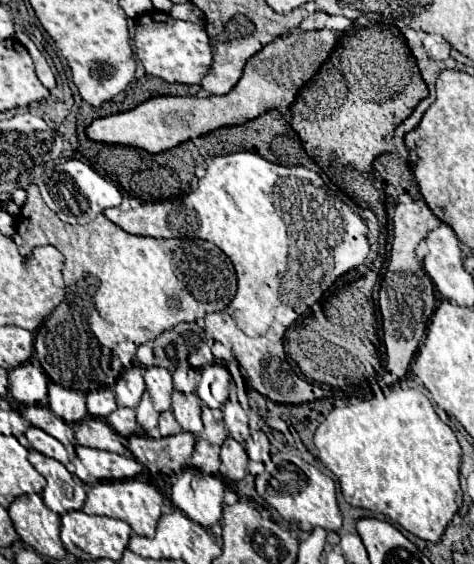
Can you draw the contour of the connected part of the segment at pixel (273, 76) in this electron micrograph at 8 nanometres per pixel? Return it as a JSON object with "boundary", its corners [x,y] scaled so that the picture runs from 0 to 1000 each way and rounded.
{"boundary":[[[686,50],[589,64],[576,74],[568,74],[555,89],[546,89],[538,99],[525,103],[508,142],[483,167],[432,170],[432,174],[420,170],[314,174],[272,199],[196,213],[196,220],[184,227],[184,241],[200,252],[264,255],[264,259],[302,262],[319,273],[335,273],[369,262],[382,252],[428,241],[445,230],[517,220],[572,191],[584,191],[589,199],[605,199],[627,163],[673,128],[673,121],[703,96],[707,82],[719,74],[719,67],[724,60],[715,53],[686,53]]]}

